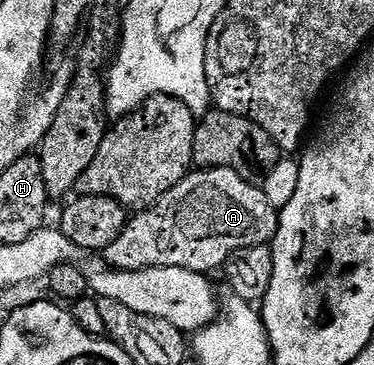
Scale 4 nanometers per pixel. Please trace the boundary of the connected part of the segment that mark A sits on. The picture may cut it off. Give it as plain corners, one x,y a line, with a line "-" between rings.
229,168
196,169
188,173
161,200
148,210
140,210
102,251
101,258
112,270
144,270
150,266
185,268
198,274
210,275
211,270
226,267
229,256
246,246
266,246
275,241
279,227
279,211
269,204
262,185
252,184

